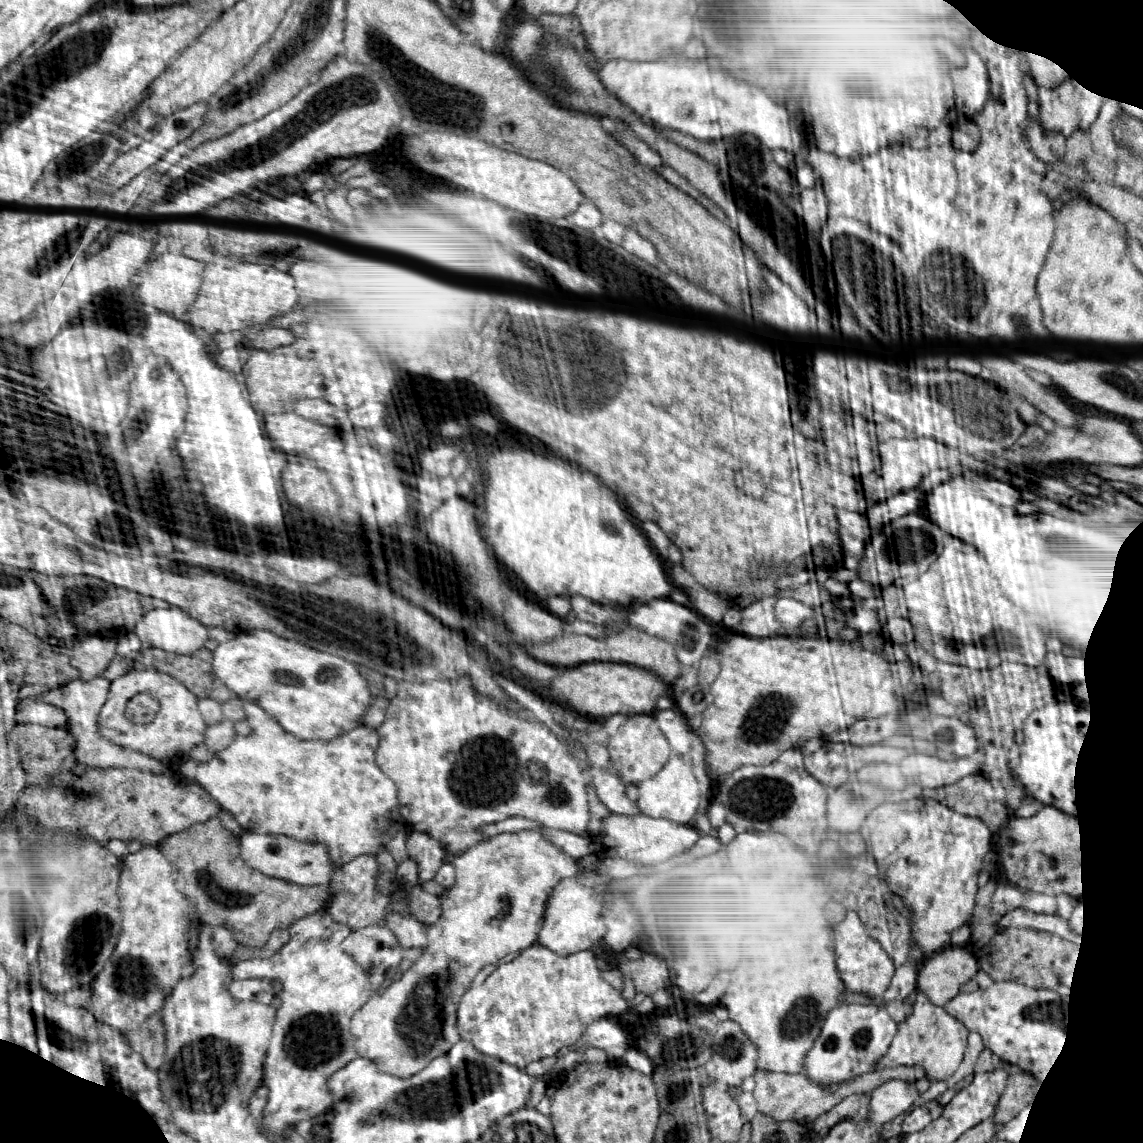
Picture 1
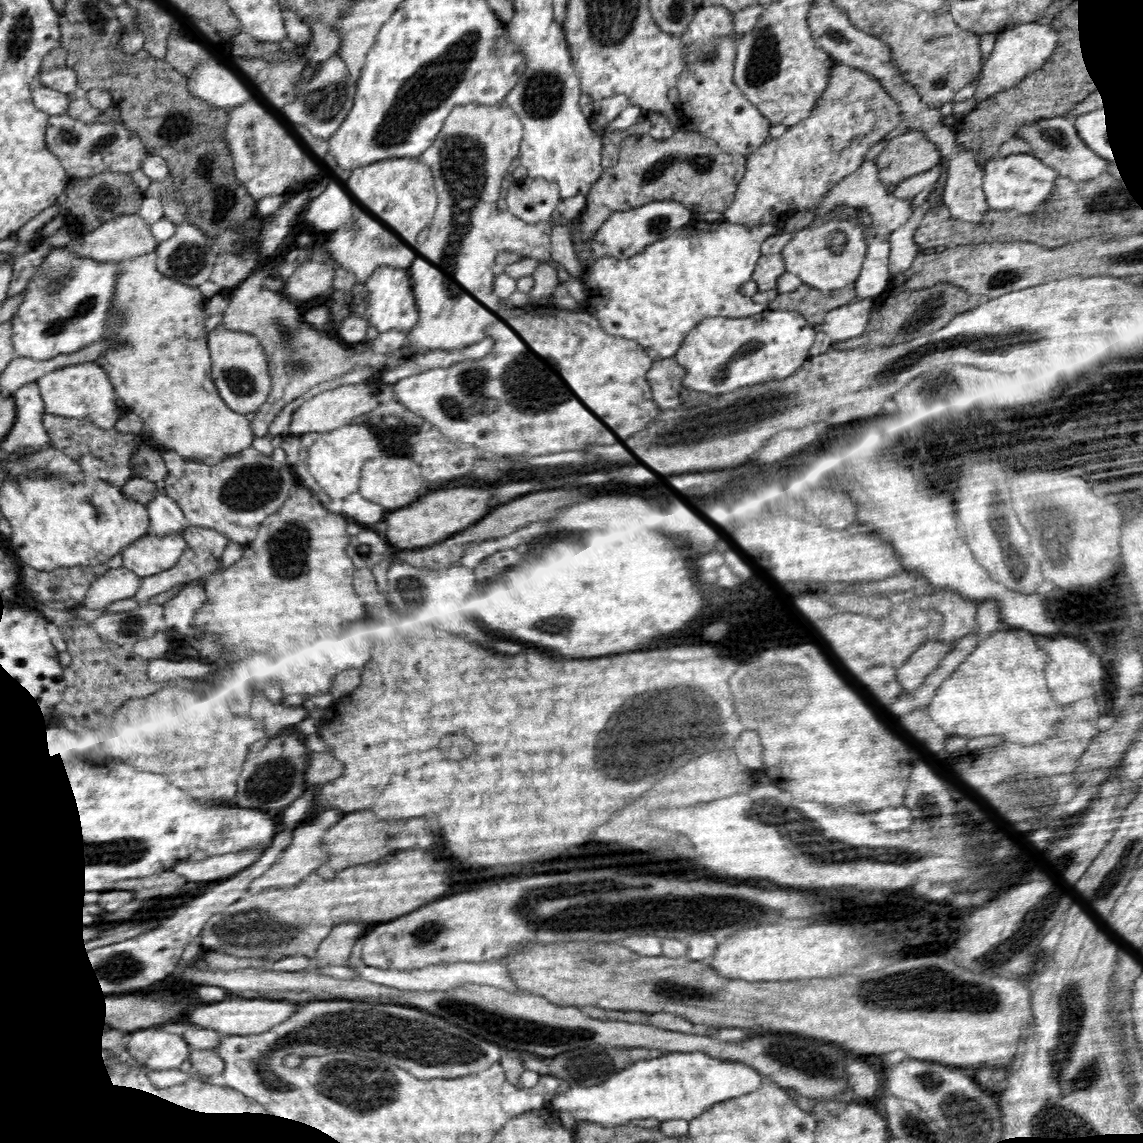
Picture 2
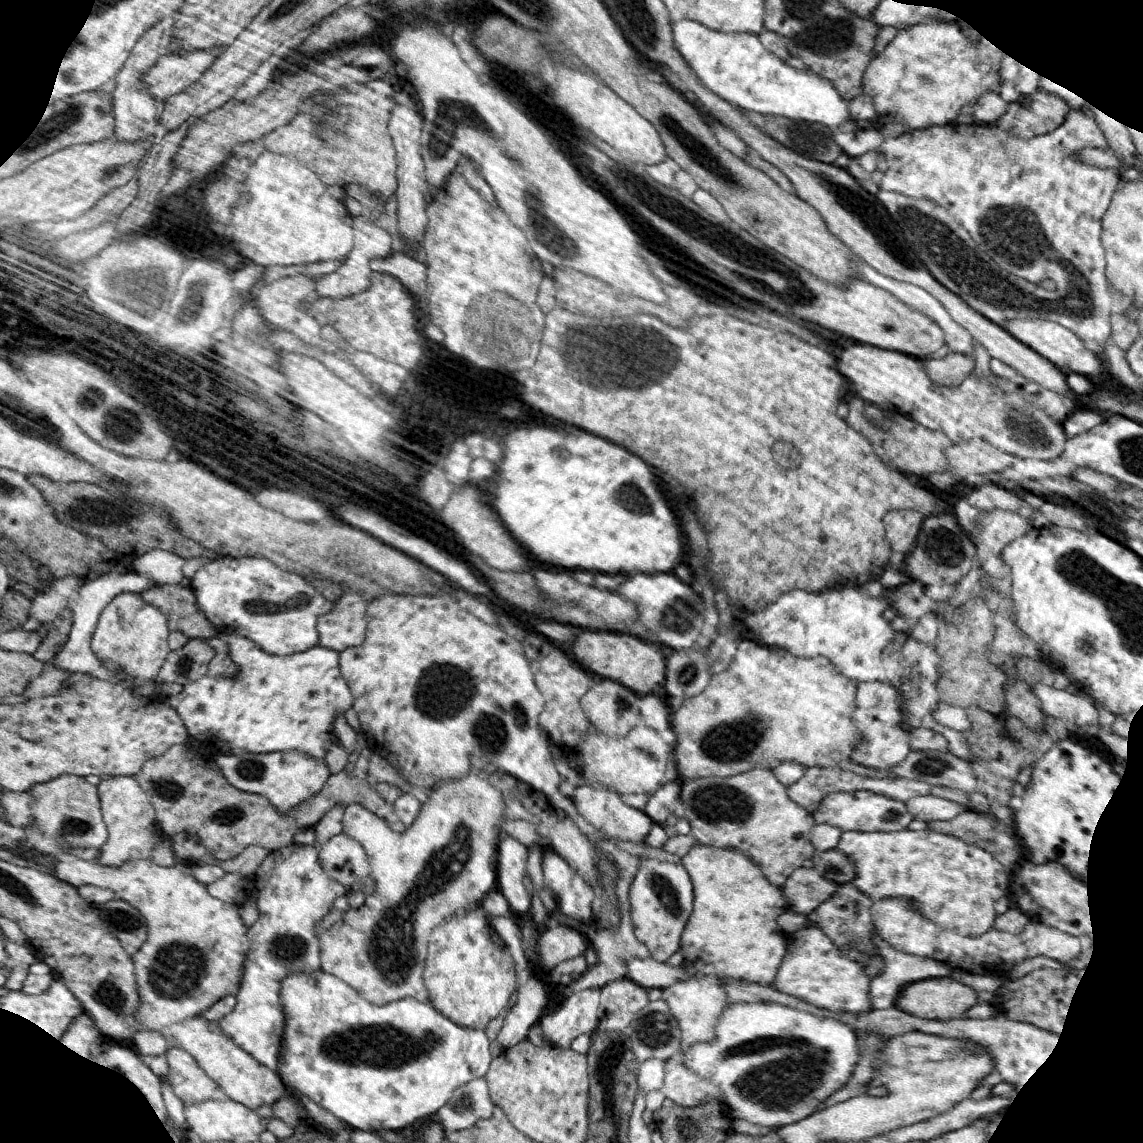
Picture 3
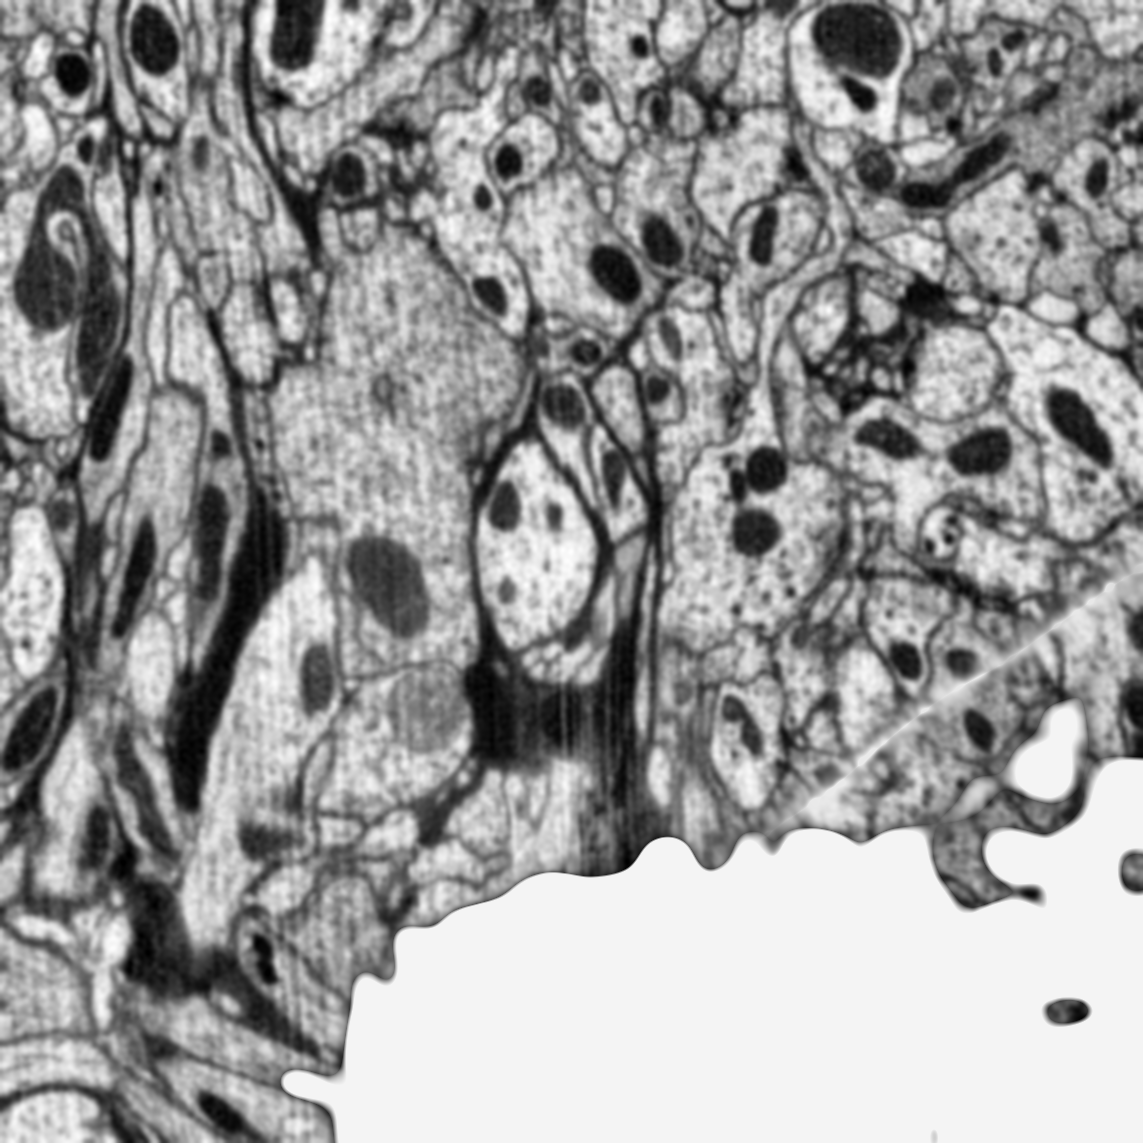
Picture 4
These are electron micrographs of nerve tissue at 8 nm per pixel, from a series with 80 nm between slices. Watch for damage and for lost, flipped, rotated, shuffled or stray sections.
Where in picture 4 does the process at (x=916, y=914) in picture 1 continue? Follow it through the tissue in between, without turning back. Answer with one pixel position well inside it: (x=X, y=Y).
(x=618, y=41)

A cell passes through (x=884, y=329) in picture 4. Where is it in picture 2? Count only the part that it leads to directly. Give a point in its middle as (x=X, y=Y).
(x=309, y=280)

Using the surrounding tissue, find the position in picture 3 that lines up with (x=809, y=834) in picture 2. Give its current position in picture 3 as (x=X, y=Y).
(x=529, y=192)

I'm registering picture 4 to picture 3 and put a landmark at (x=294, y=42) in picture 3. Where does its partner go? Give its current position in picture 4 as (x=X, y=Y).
(x=280, y=1037)

